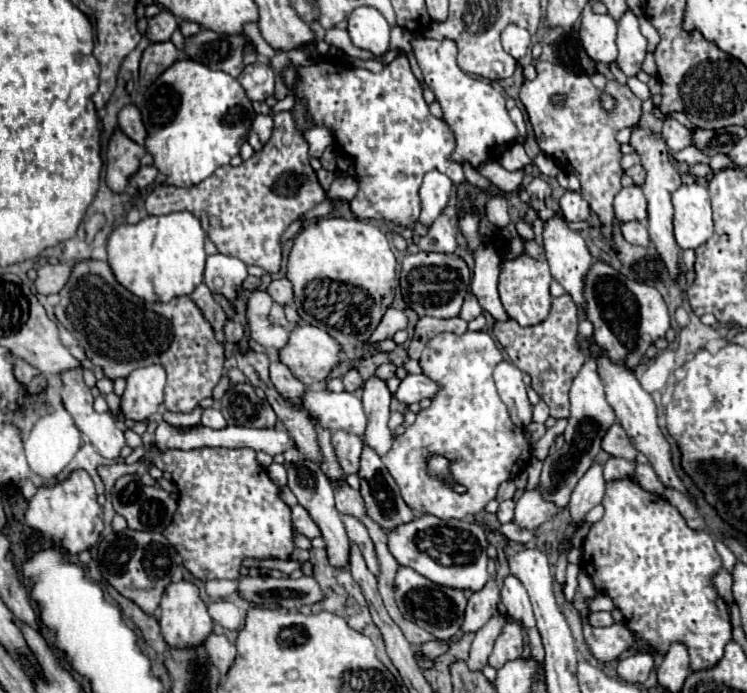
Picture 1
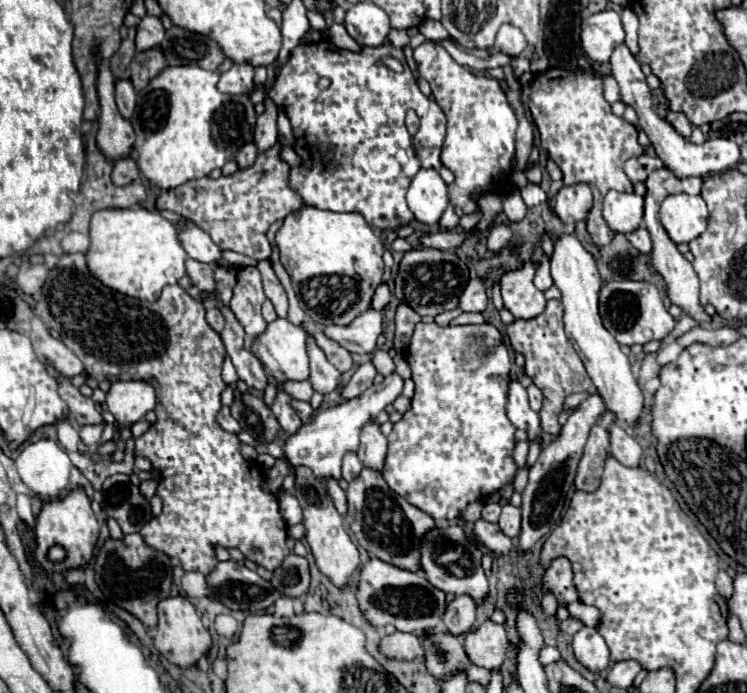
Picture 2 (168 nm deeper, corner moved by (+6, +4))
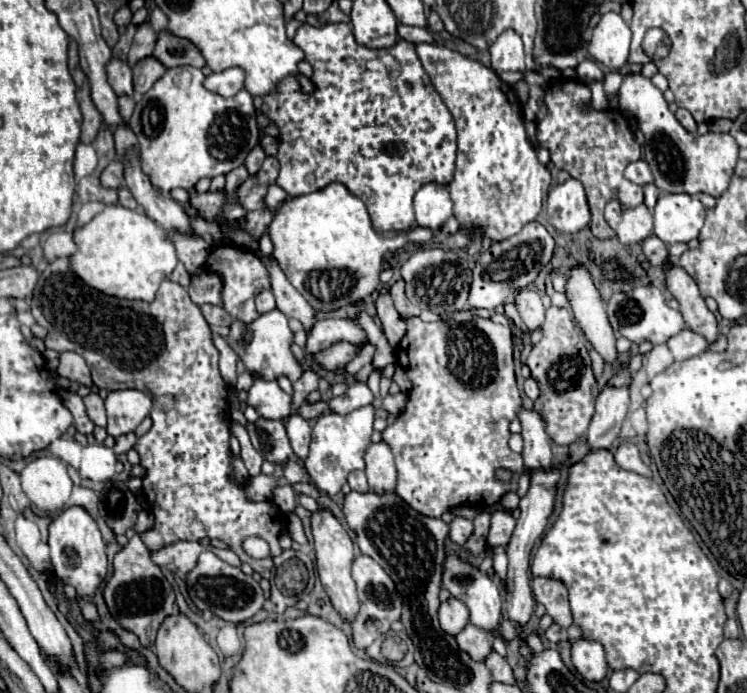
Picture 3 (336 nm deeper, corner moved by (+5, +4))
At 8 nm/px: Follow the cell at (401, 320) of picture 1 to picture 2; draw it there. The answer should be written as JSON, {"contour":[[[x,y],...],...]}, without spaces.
{"contour":[[[368,309],[350,325],[346,327],[330,325],[324,331],[330,339],[346,347],[350,353],[372,353],[376,349],[376,339],[382,333],[382,323],[384,323],[384,313]]]}

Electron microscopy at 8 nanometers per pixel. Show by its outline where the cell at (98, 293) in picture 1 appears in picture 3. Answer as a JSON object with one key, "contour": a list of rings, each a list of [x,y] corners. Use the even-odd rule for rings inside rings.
{"contour":[[[63,257],[63,259],[57,259],[57,261],[49,263],[49,267],[39,275],[39,281],[37,281],[35,291],[33,291],[31,313],[33,313],[35,321],[37,321],[39,325],[43,325],[43,327],[49,331],[47,337],[45,337],[45,347],[47,347],[47,349],[53,349],[53,351],[59,351],[59,353],[61,353],[61,351],[75,351],[75,353],[79,353],[79,355],[85,359],[85,363],[89,365],[91,375],[93,375],[93,383],[95,383],[99,389],[115,391],[115,389],[119,389],[119,385],[135,385],[135,387],[139,385],[141,389],[147,389],[147,391],[151,393],[153,409],[151,409],[149,415],[151,415],[151,419],[153,419],[153,425],[151,425],[149,433],[145,433],[143,437],[139,437],[137,443],[135,443],[135,451],[137,451],[139,457],[141,457],[141,467],[145,469],[145,475],[143,475],[143,479],[141,479],[141,481],[143,481],[143,497],[145,497],[145,501],[147,501],[147,505],[149,505],[149,511],[155,513],[155,515],[153,515],[153,517],[155,517],[155,527],[153,527],[149,533],[143,533],[143,535],[141,535],[141,539],[145,541],[147,549],[159,549],[159,547],[163,547],[163,545],[167,545],[167,543],[175,543],[175,541],[197,541],[197,539],[203,539],[203,537],[207,537],[207,539],[219,539],[219,541],[223,541],[233,553],[237,553],[239,559],[241,559],[243,563],[249,563],[261,577],[269,579],[269,573],[271,573],[271,569],[273,569],[273,559],[281,553],[279,535],[281,535],[281,531],[285,529],[285,519],[283,519],[283,515],[281,515],[281,509],[277,509],[275,503],[271,503],[271,501],[263,501],[263,503],[249,501],[249,499],[245,497],[243,487],[239,487],[239,485],[235,485],[235,483],[231,483],[231,481],[227,479],[229,469],[231,469],[231,467],[229,467],[229,463],[231,463],[231,449],[229,449],[231,431],[229,431],[229,423],[227,423],[227,419],[225,419],[225,407],[227,407],[229,387],[227,387],[227,383],[223,381],[223,377],[221,377],[221,373],[219,373],[219,367],[217,367],[219,351],[215,349],[215,345],[213,345],[213,341],[211,341],[211,329],[209,329],[205,317],[201,315],[201,309],[189,299],[189,293],[187,293],[179,283],[173,283],[173,281],[165,279],[165,281],[161,283],[161,287],[159,287],[155,299],[153,299],[151,303],[143,303],[143,301],[139,301],[139,303],[129,303],[127,299],[109,297],[109,295],[103,295],[101,291],[95,291],[95,289],[87,287],[87,285],[69,269],[69,259]],[[247,537],[261,537],[261,539],[265,539],[265,541],[269,543],[269,547],[271,547],[269,557],[267,557],[267,559],[253,559],[253,557],[249,557],[249,555],[243,551],[243,541],[245,541]]]}

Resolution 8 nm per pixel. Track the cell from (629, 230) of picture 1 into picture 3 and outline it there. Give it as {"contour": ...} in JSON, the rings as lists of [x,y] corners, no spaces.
{"contour":[[[655,235],[647,237],[647,239],[641,243],[641,247],[643,247],[643,253],[645,253],[645,257],[647,257],[647,261],[649,261],[651,265],[665,269],[665,267],[671,263],[667,245],[665,245],[661,239],[657,239]]]}

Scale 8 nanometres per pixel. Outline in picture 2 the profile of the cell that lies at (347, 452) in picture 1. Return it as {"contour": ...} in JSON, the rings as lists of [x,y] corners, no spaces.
{"contour":[[[354,451],[352,453],[346,453],[344,459],[342,459],[342,477],[346,481],[352,481],[360,473],[360,469],[362,469],[362,463],[360,463],[358,455]]]}

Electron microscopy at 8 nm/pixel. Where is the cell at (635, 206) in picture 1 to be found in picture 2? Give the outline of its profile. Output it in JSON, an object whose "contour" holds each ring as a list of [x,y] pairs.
{"contour":[[[610,191],[604,197],[604,219],[616,233],[630,233],[638,229],[644,215],[644,199],[636,193]]]}

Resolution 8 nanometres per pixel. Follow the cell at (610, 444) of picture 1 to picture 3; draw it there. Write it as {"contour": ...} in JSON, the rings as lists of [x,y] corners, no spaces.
{"contour":[[[625,441],[617,447],[615,451],[615,461],[621,469],[627,469],[627,471],[633,471],[633,473],[639,473],[643,477],[651,477],[651,469],[641,461],[641,455],[639,455],[639,449],[637,445]]]}

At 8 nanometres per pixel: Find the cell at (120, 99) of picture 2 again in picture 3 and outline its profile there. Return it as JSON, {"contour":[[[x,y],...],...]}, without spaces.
{"contour":[[[111,57],[105,71],[107,71],[107,81],[117,95],[133,95],[131,67],[125,61],[121,61],[117,57]]]}

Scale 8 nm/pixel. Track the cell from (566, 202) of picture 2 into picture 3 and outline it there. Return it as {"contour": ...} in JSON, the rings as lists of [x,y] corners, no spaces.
{"contour":[[[577,179],[555,185],[547,197],[547,221],[559,233],[579,233],[591,221],[585,189]]]}

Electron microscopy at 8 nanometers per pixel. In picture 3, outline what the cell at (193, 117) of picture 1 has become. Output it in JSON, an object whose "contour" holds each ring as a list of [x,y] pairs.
{"contour":[[[185,65],[185,67],[167,69],[167,73],[137,103],[133,117],[129,121],[131,131],[137,135],[137,141],[139,141],[141,167],[151,177],[151,183],[163,193],[169,193],[175,187],[183,187],[191,191],[201,177],[227,175],[229,171],[243,165],[249,151],[261,139],[251,93],[243,89],[235,97],[225,99],[213,91],[207,91],[203,87],[203,79],[205,75],[201,73],[201,69],[195,69],[195,67]]]}

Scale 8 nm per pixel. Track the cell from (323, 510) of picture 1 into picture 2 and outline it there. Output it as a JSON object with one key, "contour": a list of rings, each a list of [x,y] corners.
{"contour":[[[296,467],[294,469],[294,479],[296,479],[296,485],[294,485],[294,489],[290,493],[298,499],[302,511],[304,511],[306,539],[308,539],[308,545],[310,545],[312,555],[316,559],[316,565],[334,585],[344,587],[348,583],[350,575],[354,573],[354,569],[360,563],[358,549],[350,541],[350,537],[348,537],[348,533],[344,529],[344,519],[340,517],[340,513],[332,505],[332,499],[328,497],[328,491],[326,491],[324,483],[312,473],[312,469]]]}

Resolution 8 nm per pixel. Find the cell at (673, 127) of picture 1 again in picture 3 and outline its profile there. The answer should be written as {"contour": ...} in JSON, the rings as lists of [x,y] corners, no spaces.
{"contour":[[[677,109],[675,117],[677,117],[677,121],[679,121],[689,133],[695,133],[695,131],[697,131],[697,123],[695,123],[693,115],[691,115],[687,109]]]}

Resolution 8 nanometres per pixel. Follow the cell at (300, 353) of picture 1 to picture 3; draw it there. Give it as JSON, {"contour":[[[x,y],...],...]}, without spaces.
{"contour":[[[273,309],[269,313],[261,313],[255,321],[249,325],[241,321],[233,321],[229,325],[229,335],[225,337],[227,345],[235,351],[235,355],[245,363],[247,371],[261,377],[261,379],[277,379],[281,375],[289,377],[291,381],[297,381],[303,373],[303,367],[295,361],[291,355],[291,341],[293,341],[293,331],[287,325],[287,317]]]}

